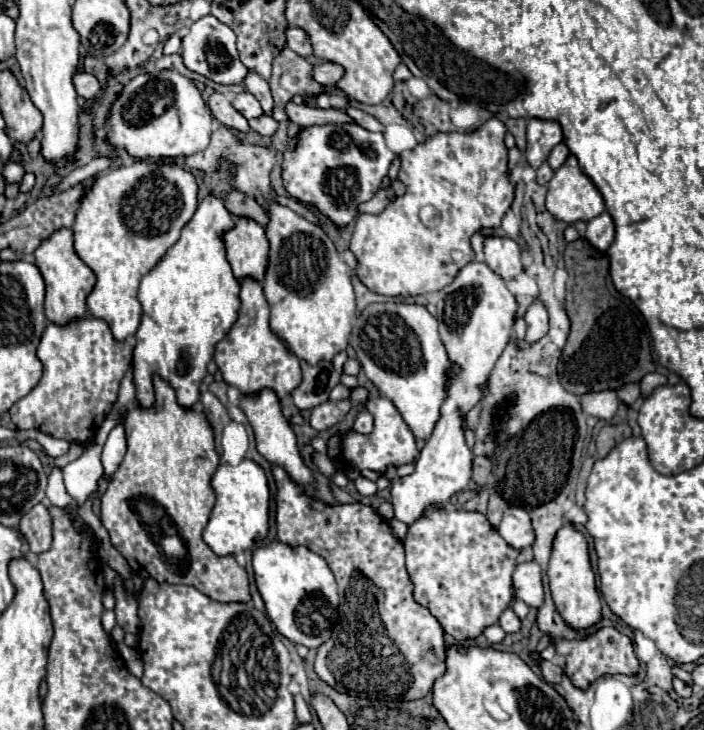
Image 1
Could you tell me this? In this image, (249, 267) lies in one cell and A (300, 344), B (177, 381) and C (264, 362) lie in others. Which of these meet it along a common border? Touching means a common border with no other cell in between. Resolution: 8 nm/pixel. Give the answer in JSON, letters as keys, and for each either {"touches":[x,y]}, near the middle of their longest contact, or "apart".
{"A":{"touches":[267,253]},"B":{"touches":[225,251]},"C":{"touches":[251,278]}}

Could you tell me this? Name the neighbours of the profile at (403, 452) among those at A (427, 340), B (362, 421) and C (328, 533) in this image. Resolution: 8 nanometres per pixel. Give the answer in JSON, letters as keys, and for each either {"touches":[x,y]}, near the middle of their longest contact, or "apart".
{"A":{"touches":[399,414]},"B":{"touches":[372,426]},"C":"apart"}

